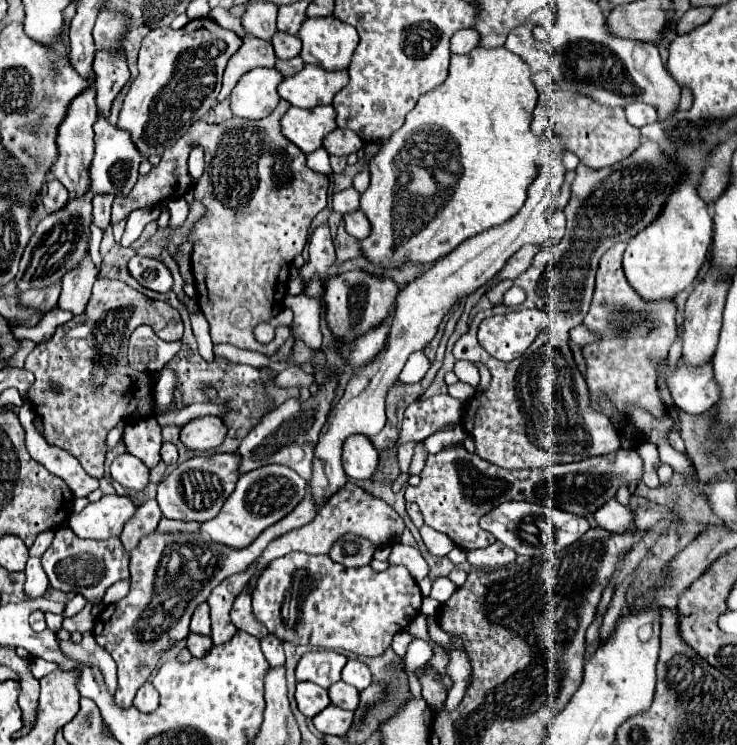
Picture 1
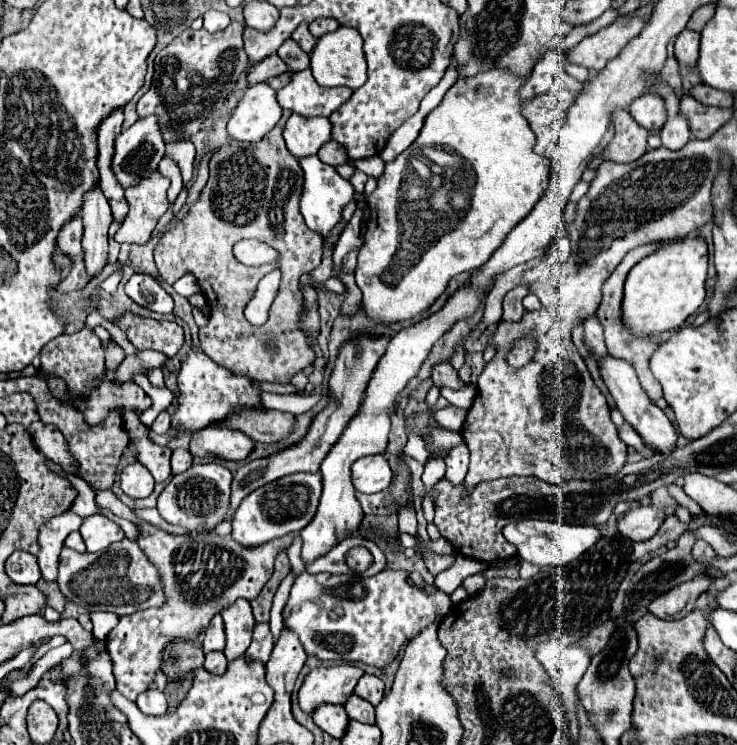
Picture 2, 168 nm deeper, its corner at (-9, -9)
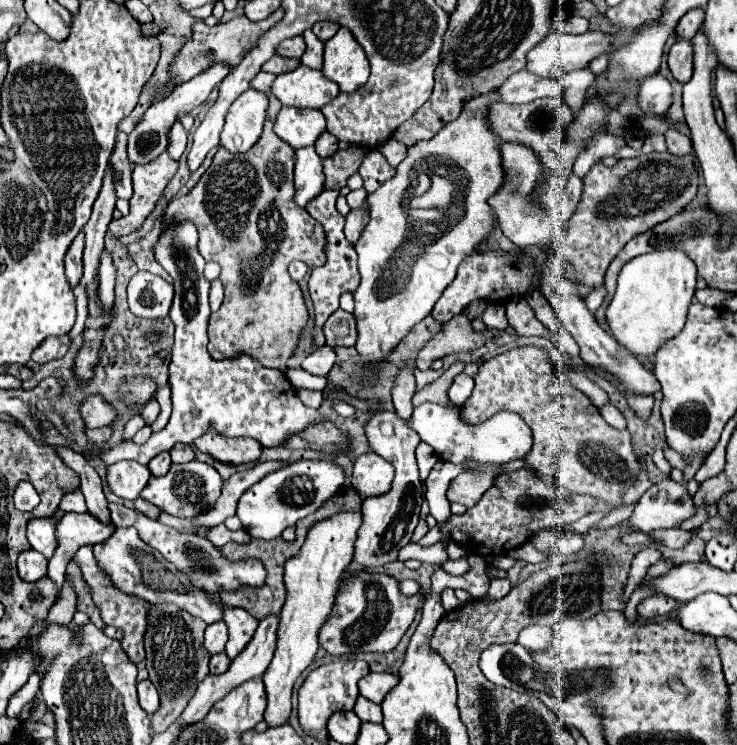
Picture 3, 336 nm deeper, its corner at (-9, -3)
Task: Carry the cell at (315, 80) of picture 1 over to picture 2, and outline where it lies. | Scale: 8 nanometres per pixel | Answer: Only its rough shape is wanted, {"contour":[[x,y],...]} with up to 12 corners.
{"contour":[[294,72],[278,104],[300,116],[330,116],[350,88],[322,88]]}

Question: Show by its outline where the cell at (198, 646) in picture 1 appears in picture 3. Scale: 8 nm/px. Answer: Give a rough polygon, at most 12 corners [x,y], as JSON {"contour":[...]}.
{"contour":[[224,652],[210,658],[210,672],[222,674],[230,666],[230,658]]}

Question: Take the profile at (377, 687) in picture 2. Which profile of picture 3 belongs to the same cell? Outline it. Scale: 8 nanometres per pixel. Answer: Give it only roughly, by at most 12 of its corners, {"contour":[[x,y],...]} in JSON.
{"contour":[[370,672],[358,682],[374,704],[398,684],[398,674]]}

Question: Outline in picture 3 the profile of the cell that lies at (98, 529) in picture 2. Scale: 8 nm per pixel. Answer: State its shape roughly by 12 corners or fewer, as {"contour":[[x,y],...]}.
{"contour":[[66,512],[56,522],[58,548],[48,578],[64,584],[76,550],[112,536],[92,514]]}

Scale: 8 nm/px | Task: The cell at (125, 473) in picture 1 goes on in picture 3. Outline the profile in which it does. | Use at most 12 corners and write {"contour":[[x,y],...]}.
{"contour":[[132,460],[106,472],[108,488],[118,498],[136,500],[152,474]]}

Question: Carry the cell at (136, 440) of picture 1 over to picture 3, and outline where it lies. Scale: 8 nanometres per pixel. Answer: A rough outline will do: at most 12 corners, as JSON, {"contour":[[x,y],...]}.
{"contour":[[162,452],[150,460],[154,476],[164,476],[170,468],[170,454]]}

